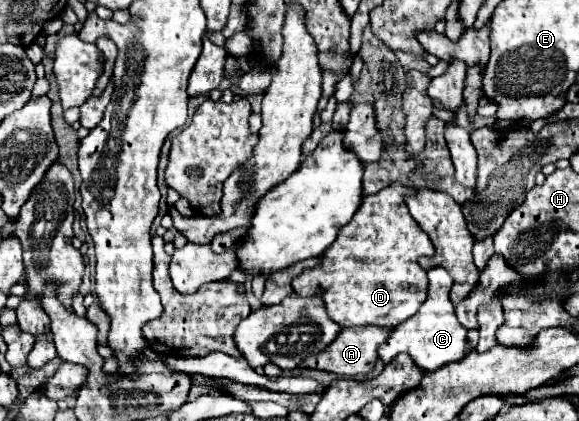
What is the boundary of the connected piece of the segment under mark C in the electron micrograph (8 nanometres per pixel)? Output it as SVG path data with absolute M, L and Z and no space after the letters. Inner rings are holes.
M433 267L429 273L429 293L427 301L419 311L403 321L399 327L393 329L389 339L379 347L379 357L383 363L391 363L399 353L411 355L415 365L423 371L435 371L435 367L441 367L447 361L463 359L469 351L469 339L467 339L467 329L457 321L455 307L449 299L449 291L453 285L451 275L443 271L443 267Z

